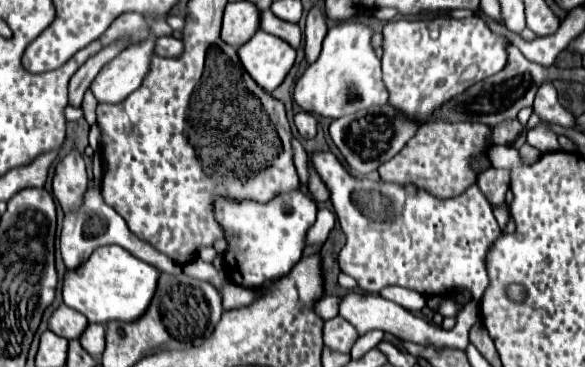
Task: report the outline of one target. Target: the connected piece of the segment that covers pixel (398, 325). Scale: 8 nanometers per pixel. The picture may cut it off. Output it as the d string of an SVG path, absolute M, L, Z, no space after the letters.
M348 293L346 297L342 297L340 303L340 315L344 319L348 319L356 329L358 335L364 335L372 329L380 329L384 333L392 333L404 341L412 341L416 345L424 345L424 347L436 347L436 349L466 349L468 341L468 331L470 327L480 319L480 303L478 301L468 301L462 311L456 317L456 325L450 331L444 331L442 327L436 327L416 315L412 315L410 311L406 311L404 307L380 297L380 295L362 295L362 293Z

